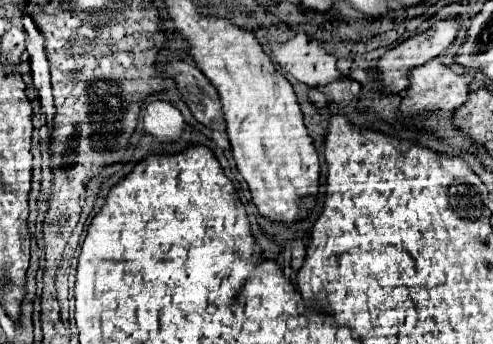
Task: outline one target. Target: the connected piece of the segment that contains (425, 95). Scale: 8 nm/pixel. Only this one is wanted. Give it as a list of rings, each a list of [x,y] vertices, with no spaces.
[[[433,58],[423,66],[415,66],[409,76],[409,88],[405,98],[399,104],[399,112],[403,116],[419,116],[425,112],[437,110],[457,110],[467,100],[467,86],[471,84],[469,74],[453,74],[449,66],[441,64],[441,58]]]

